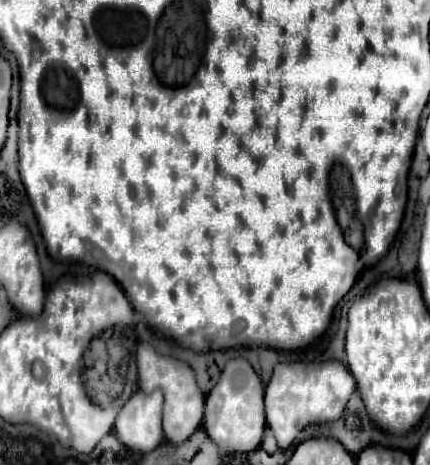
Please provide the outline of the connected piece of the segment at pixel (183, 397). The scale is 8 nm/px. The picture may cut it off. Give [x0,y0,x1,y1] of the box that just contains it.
[137,345,205,445]

